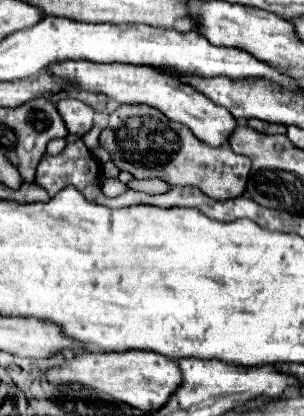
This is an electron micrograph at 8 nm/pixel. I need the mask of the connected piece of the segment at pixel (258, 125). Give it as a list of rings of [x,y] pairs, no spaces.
[[[257,118],[247,120],[247,124],[249,124],[253,130],[263,132],[263,134],[285,134],[285,132],[287,132],[287,126],[285,126],[285,124],[271,124],[271,122],[257,120]]]

